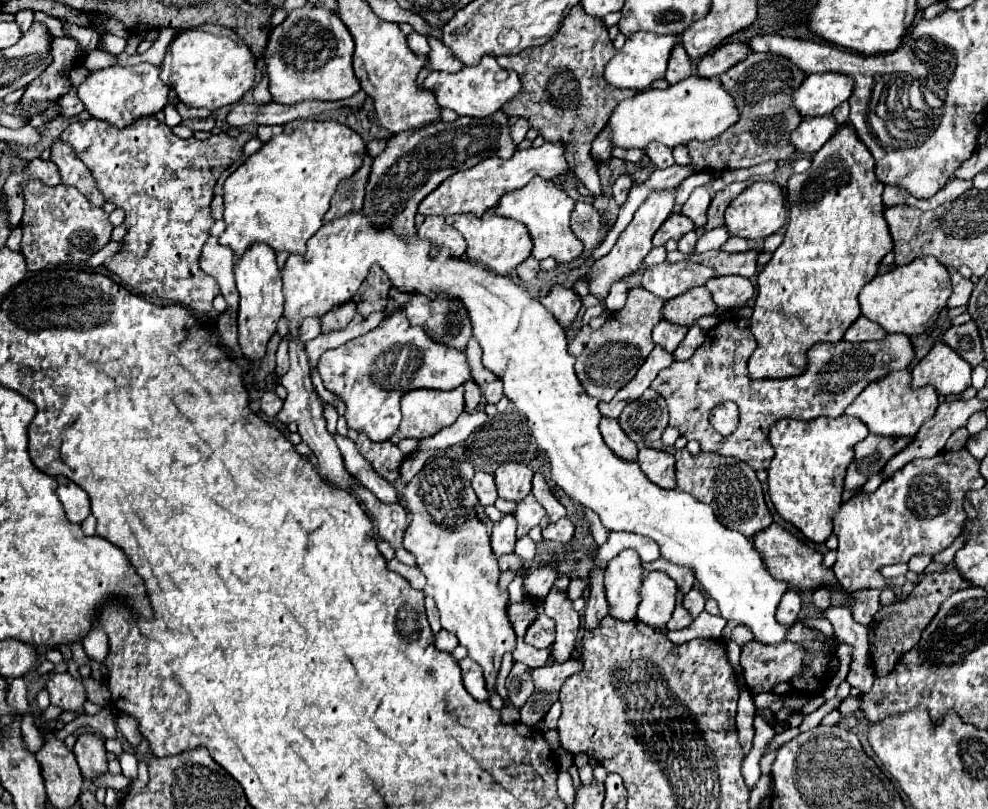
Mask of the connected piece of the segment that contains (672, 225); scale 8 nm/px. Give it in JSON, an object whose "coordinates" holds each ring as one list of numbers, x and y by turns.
{"coordinates":[[670,214,670,218,658,228,658,232,652,238,654,246,664,246,668,240,680,240,686,232,694,230,694,224,690,218,686,218,684,214]]}

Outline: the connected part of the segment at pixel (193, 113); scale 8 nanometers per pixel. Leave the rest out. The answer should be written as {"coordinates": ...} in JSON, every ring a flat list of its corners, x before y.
{"coordinates":[[182,102,176,104,176,110,178,114,182,116,182,120,188,120,188,118,204,118,204,116,210,116,212,112,210,110,204,110,204,108,190,108,190,106,184,106]]}

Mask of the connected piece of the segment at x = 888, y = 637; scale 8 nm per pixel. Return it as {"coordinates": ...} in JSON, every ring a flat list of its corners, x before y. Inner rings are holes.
{"coordinates":[[946,568,942,572,926,574,922,582,916,584,914,592,908,596,906,602,900,602,894,606,882,606,876,612,872,624,868,626,868,638,870,638,870,654,872,654,878,676,884,676,886,672,890,672,898,664,898,660,918,644,922,630,930,624,934,614,940,610,940,604,946,598,950,598,950,594,962,590,964,586,966,584,958,576,958,572]]}

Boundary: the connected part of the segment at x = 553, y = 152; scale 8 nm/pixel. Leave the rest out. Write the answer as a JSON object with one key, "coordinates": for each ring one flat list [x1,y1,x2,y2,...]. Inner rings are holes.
{"coordinates":[[542,144,540,148,528,148,528,150,516,152,508,160,488,158,488,160,482,160,476,166,468,168,468,170,460,170,460,172,452,174,450,178,446,178,434,192,430,192,430,196,426,196,420,202,418,212,424,214,424,216,430,216,430,214,438,214,438,216,448,216,448,214,482,216,484,210,494,208,494,204,498,202,498,196,502,196,502,192,510,192,514,188,526,186,526,182,530,182,530,178,534,174,546,178,546,180,552,180,554,176,558,176,566,170,568,170,568,164,564,160,562,144]]}

